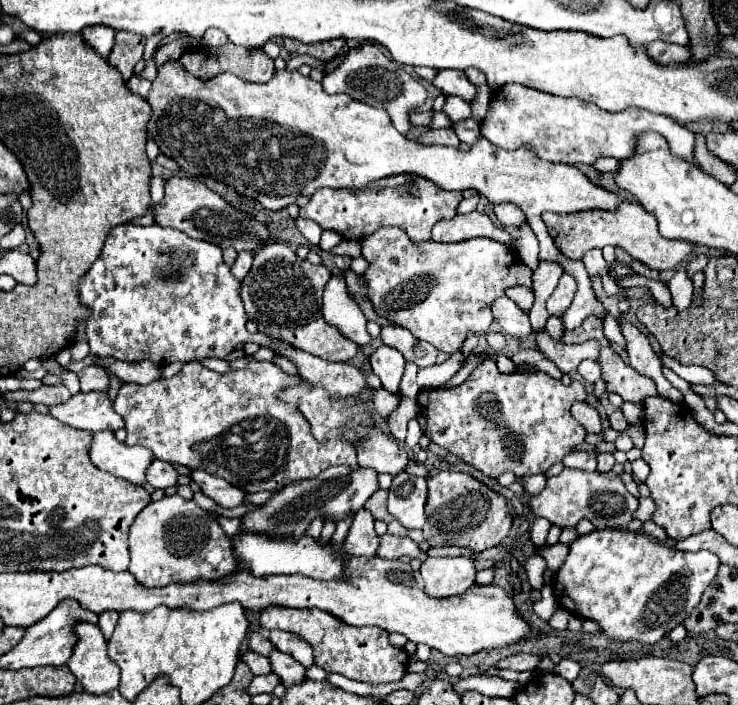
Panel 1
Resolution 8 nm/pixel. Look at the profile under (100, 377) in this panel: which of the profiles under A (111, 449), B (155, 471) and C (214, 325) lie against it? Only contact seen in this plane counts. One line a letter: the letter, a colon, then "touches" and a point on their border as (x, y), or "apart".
A: apart
B: apart
C: touches (85, 367)

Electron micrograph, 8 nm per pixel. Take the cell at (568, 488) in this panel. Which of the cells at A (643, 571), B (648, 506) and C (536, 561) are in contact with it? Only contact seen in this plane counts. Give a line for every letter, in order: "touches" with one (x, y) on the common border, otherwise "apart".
A: touches (609, 529)
B: touches (637, 507)
C: apart

